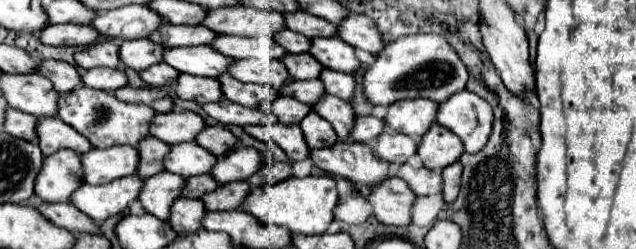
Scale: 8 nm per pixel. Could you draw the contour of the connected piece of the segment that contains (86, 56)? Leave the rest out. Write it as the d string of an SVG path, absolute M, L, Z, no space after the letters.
M107 39L97 45L87 47L81 53L75 53L75 61L83 69L93 69L93 67L117 67L125 69L123 61L119 61L119 41L117 39Z

